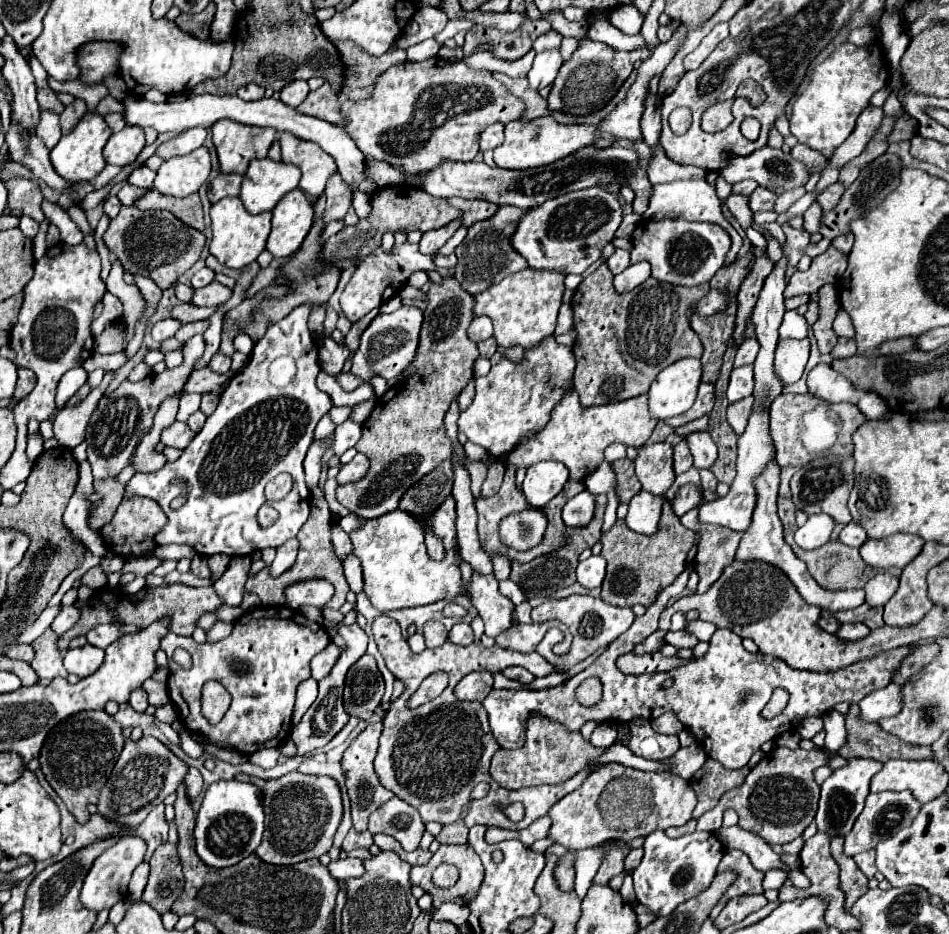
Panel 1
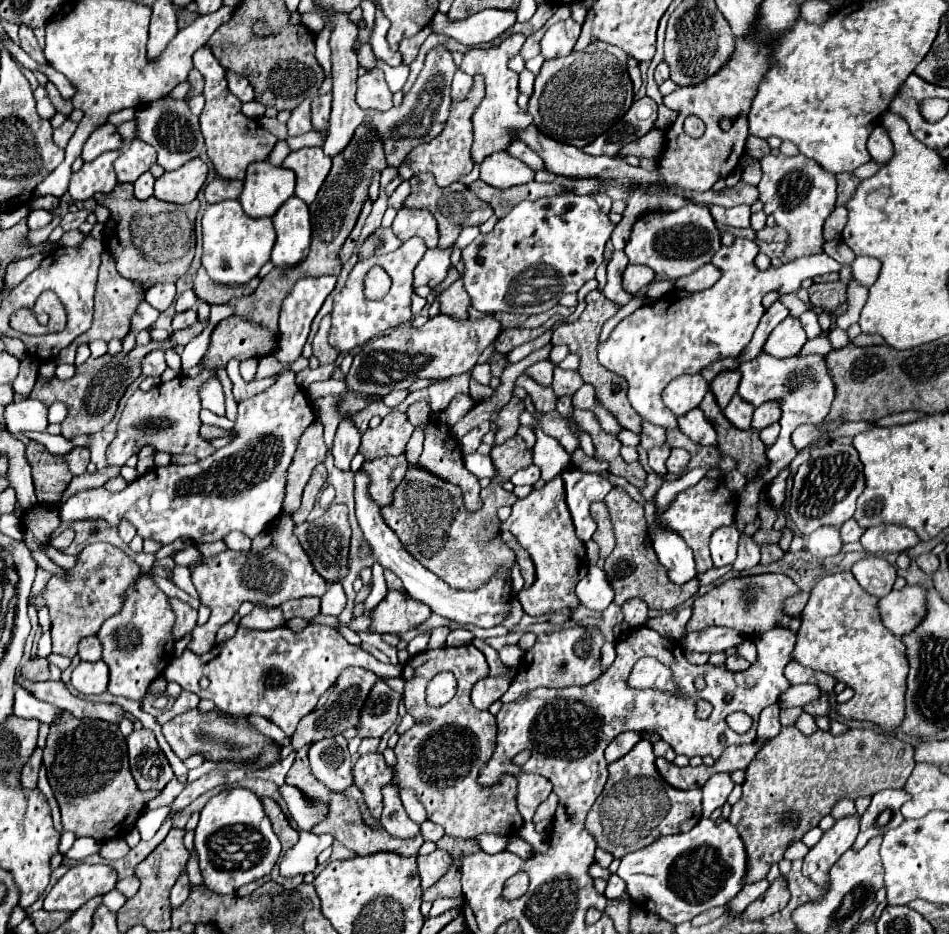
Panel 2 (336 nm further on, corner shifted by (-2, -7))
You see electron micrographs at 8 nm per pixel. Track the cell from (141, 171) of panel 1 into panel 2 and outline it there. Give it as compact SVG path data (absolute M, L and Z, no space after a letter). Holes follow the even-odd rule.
M145 172L141 174L137 180L135 180L135 196L139 200L147 200L153 196L153 182L155 178L151 176L151 172Z

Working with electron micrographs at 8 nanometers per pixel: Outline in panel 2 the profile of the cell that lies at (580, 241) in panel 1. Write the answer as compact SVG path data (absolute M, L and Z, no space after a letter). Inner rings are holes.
M551 196L539 200L525 200L517 204L505 218L501 218L489 234L479 234L461 252L463 260L463 288L469 294L471 306L483 314L511 312L511 314L541 314L559 302L559 296L577 292L587 280L595 278L595 270L603 262L605 242L613 232L613 224L589 196Z

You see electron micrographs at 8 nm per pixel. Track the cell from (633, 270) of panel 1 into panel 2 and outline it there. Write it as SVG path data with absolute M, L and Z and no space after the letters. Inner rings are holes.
M629 264L625 268L625 272L623 272L623 288L625 288L625 292L633 294L639 288L643 288L645 284L649 284L653 280L653 276L655 276L655 272L651 268L647 268L647 266L631 266Z

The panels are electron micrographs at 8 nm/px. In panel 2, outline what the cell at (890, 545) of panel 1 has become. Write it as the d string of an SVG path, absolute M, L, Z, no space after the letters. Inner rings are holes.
M873 526L867 528L861 536L861 544L871 554L889 554L889 552L905 552L917 546L921 540L915 530L907 526Z

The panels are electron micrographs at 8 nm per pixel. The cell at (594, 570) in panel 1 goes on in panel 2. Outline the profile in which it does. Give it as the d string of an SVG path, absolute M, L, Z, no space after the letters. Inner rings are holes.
M591 566L587 576L577 584L577 598L583 606L595 612L603 612L613 602L613 588L609 586L605 572L597 566Z

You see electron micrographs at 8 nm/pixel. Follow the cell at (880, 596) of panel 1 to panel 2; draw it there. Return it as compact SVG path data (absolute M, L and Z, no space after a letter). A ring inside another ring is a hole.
M867 556L853 564L851 568L855 580L861 584L863 590L871 592L873 596L881 598L893 590L893 582L897 578L895 566L891 566L881 556Z

